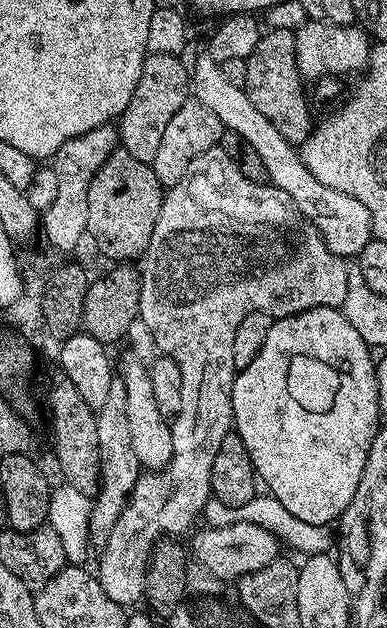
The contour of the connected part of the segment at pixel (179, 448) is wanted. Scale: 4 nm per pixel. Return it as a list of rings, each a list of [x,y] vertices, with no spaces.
[[[217,147],[198,155],[190,167],[186,167],[186,175],[178,184],[171,186],[165,192],[162,211],[158,211],[158,223],[154,223],[154,235],[150,239],[150,247],[144,252],[142,264],[139,266],[140,274],[140,315],[139,320],[144,321],[148,328],[148,333],[152,336],[154,344],[160,348],[159,352],[163,356],[174,359],[178,363],[178,371],[182,371],[182,407],[180,413],[171,422],[172,438],[174,439],[174,455],[170,459],[168,466],[159,471],[141,472],[138,483],[134,483],[134,491],[126,503],[126,511],[122,511],[122,516],[118,518],[118,524],[114,531],[110,531],[110,539],[102,546],[104,553],[100,557],[100,569],[98,576],[100,579],[100,589],[114,599],[114,603],[125,607],[131,607],[137,600],[144,596],[144,584],[146,583],[146,571],[148,570],[148,560],[152,554],[152,548],[157,541],[165,535],[176,535],[172,533],[184,533],[203,514],[206,503],[212,497],[211,472],[213,470],[214,457],[222,444],[222,439],[233,432],[232,424],[232,384],[236,378],[238,370],[234,367],[234,331],[238,331],[238,323],[246,319],[246,315],[251,313],[271,313],[273,315],[284,315],[289,312],[291,301],[304,301],[307,308],[330,306],[331,309],[340,309],[346,299],[346,283],[348,282],[349,262],[343,257],[334,255],[326,247],[326,243],[320,238],[319,231],[298,211],[294,199],[286,195],[277,185],[271,183],[252,183],[246,179],[245,175],[235,166],[234,160],[223,149]]]

